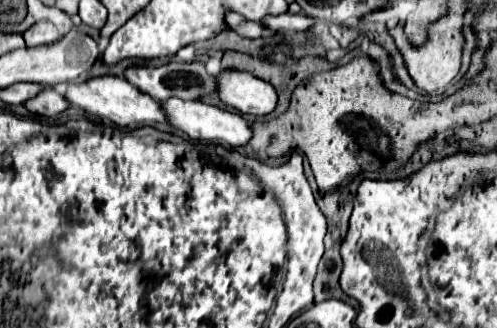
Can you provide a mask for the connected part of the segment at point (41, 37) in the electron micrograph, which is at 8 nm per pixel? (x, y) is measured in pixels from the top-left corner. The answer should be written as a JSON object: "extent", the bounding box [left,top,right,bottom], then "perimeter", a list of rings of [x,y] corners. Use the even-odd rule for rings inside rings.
{"extent":[23,21,63,47],"perimeter":[[[39,21],[29,31],[25,31],[23,37],[25,37],[27,47],[43,47],[43,45],[49,45],[49,43],[57,43],[57,39],[61,39],[63,35],[51,23]]]}

